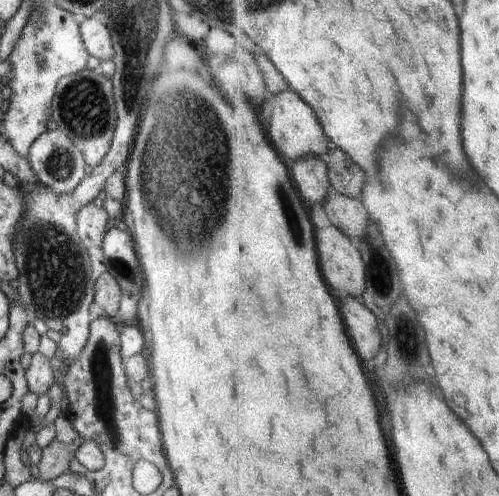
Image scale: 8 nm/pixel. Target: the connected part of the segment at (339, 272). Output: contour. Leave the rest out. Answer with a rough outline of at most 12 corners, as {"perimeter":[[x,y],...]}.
{"perimeter":[[334,224],[318,230],[332,289],[362,300],[367,266],[357,241]]}

